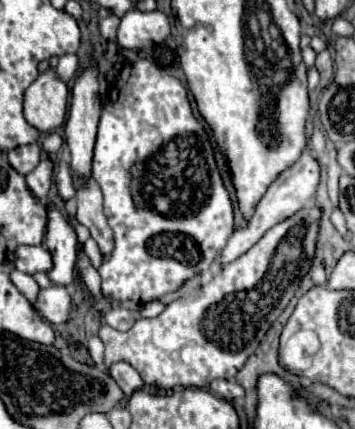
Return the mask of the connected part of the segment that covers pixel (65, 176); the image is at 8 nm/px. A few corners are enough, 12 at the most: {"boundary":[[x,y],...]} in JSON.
{"boundary":[[65,163],[55,173],[57,195],[63,201],[75,197],[73,177]]}

